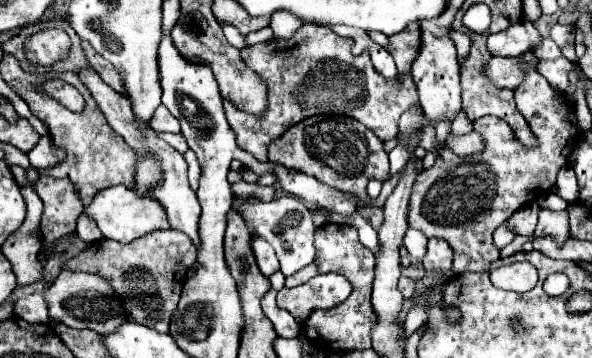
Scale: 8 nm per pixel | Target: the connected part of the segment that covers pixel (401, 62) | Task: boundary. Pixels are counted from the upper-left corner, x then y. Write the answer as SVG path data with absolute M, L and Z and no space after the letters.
M411 24L401 34L393 36L393 44L391 44L391 38L389 38L387 50L395 58L397 70L401 74L409 74L409 68L411 68L413 60L417 58L417 52L421 50L419 44L421 44L421 26L417 26L417 24Z

